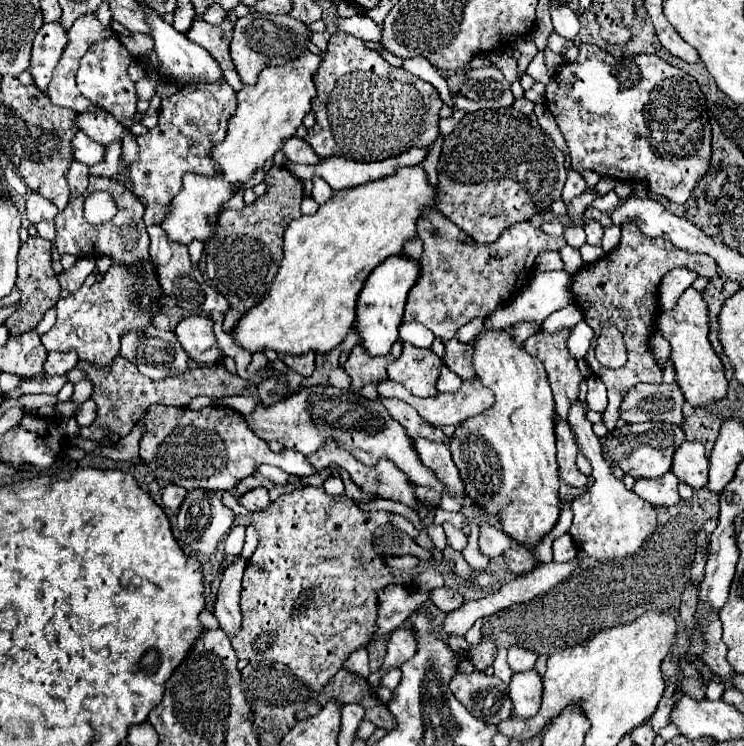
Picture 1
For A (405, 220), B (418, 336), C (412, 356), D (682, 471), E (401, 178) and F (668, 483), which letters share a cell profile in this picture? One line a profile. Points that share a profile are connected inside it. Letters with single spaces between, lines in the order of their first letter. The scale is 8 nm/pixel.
A E
B
C
D
F

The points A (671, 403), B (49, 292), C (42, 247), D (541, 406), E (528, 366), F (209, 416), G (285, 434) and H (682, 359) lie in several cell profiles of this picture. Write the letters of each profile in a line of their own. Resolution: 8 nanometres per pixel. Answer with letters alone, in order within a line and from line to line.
A
B C
D E
F
G
H

